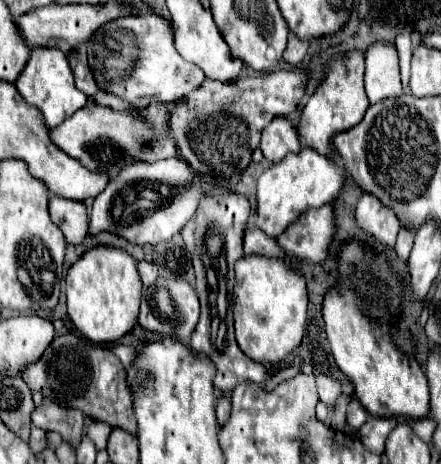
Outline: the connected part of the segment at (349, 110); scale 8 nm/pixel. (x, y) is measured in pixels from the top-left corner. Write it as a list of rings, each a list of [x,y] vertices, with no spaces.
[[[351,50],[345,54],[335,54],[329,64],[327,64],[327,74],[315,88],[313,96],[305,104],[301,122],[299,122],[299,132],[305,140],[305,146],[315,148],[317,152],[331,152],[331,138],[341,132],[349,130],[359,120],[363,120],[363,112],[369,108],[369,100],[365,94],[363,86],[363,74],[365,74],[365,54],[361,50]]]

